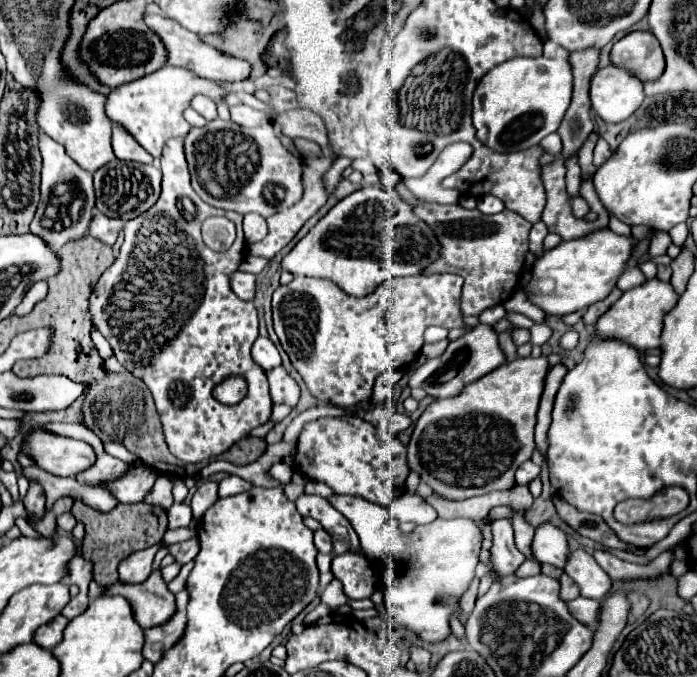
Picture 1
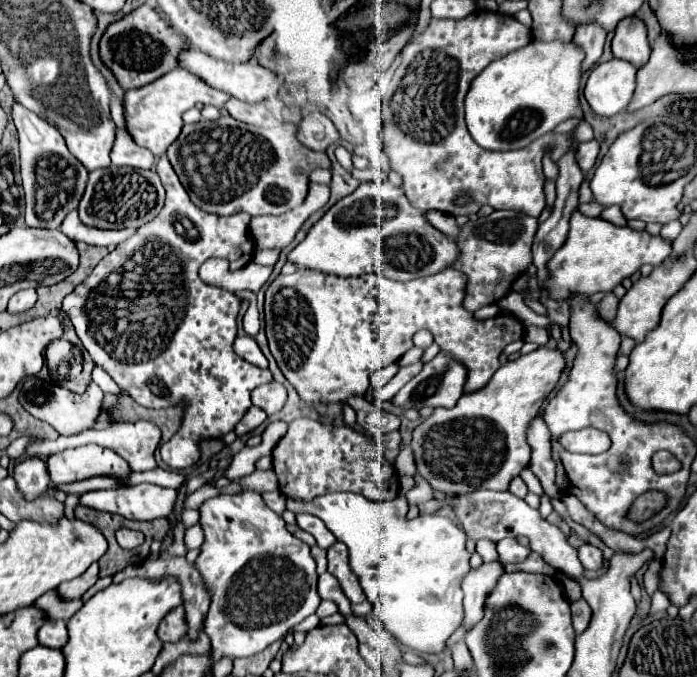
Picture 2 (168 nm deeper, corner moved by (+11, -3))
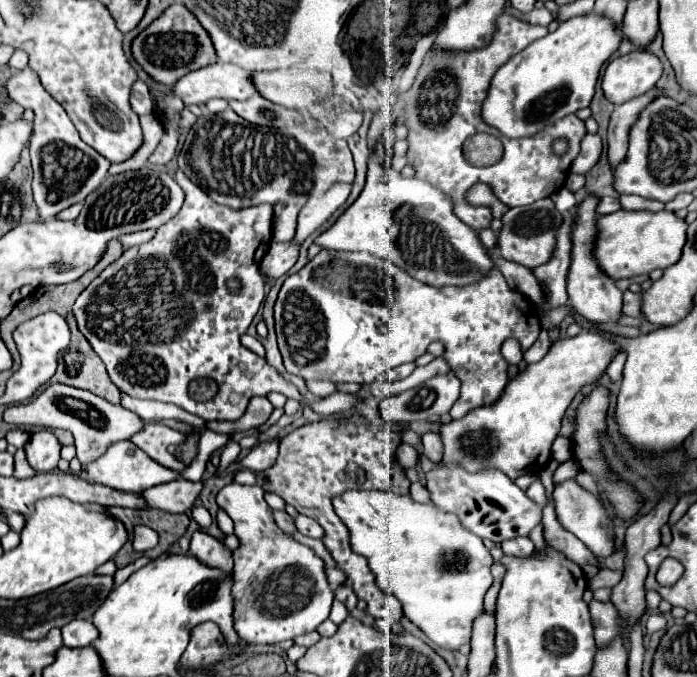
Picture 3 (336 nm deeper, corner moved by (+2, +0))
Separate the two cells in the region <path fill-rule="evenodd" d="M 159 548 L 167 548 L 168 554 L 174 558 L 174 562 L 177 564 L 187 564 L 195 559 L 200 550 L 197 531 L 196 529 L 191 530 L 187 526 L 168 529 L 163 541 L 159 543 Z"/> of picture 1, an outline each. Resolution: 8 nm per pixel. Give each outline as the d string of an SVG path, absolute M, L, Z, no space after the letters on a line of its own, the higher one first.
M184 526L181 528L168 529L165 532L163 541L166 544L181 543L191 540L191 538L197 537L196 529L191 530L191 528Z
M191 538L189 541L181 543L166 544L164 541L159 543L159 548L167 548L168 554L174 558L174 562L177 564L187 564L195 559L199 550L199 539Z

